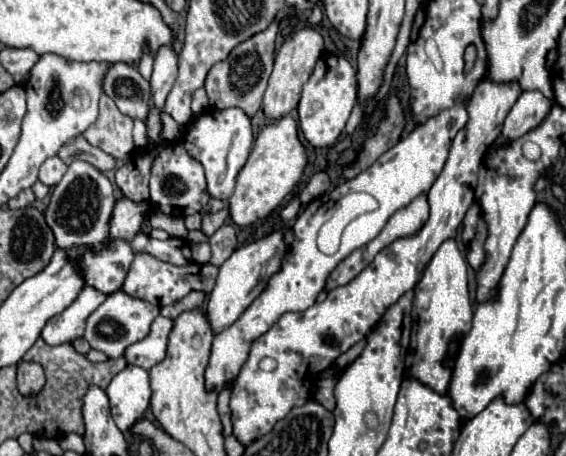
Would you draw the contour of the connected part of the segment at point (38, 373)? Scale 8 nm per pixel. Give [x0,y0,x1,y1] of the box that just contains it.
[18,363,44,395]

